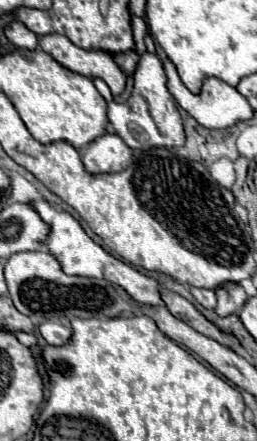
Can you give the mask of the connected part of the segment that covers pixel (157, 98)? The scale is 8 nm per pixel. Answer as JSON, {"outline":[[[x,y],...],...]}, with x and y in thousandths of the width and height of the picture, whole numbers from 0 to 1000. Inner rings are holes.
{"outline":[[[556,120],[533,156],[518,166],[518,202],[486,234],[455,234],[436,222],[420,193],[389,177],[358,179],[370,197],[420,236],[420,272],[447,302],[510,333],[510,338],[588,338],[588,333],[704,333],[720,324],[720,297],[704,279],[704,261],[689,252],[681,224],[650,202],[650,170],[634,143],[595,120]]]}

